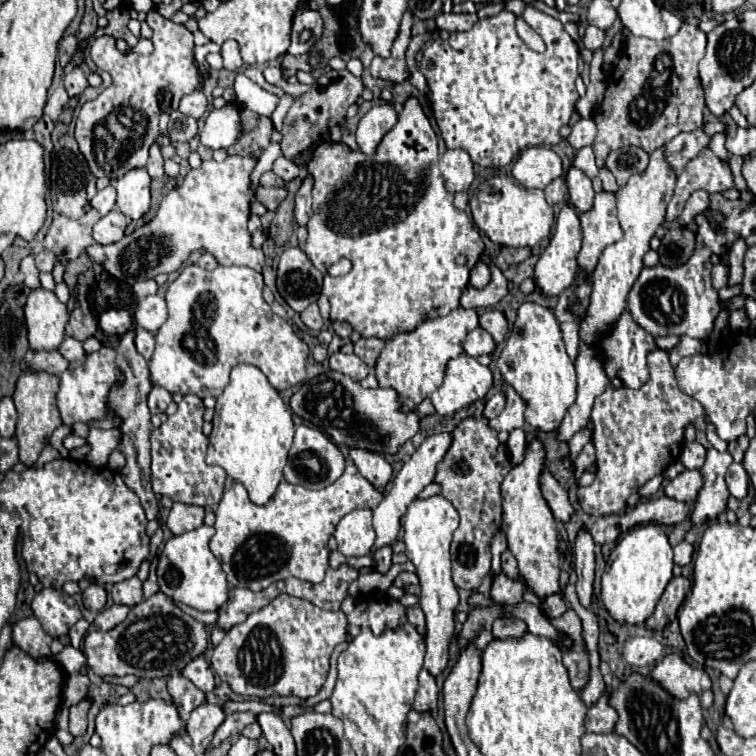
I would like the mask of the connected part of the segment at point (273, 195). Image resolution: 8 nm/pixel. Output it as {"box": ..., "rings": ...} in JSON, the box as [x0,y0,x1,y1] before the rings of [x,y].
{"box":[257,185,287,211],"rings":[[[261,185],[257,188],[257,201],[262,203],[270,211],[275,211],[286,196],[287,191],[282,188],[265,188]]]}

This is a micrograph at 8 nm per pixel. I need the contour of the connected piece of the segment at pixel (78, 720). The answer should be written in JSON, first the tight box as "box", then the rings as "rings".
{"box":[69,698,93,736],"rings":[[[83,698],[79,704],[73,704],[69,708],[69,732],[73,736],[81,736],[85,732],[85,728],[87,728],[87,712],[89,712],[91,704],[93,704],[93,700]]]}

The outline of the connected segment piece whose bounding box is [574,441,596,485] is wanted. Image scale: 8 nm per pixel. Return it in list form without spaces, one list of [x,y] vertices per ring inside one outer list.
[[[590,441],[589,444],[586,444],[583,447],[582,451],[574,460],[574,465],[576,467],[574,476],[577,485],[580,477],[582,476],[583,472],[585,472],[586,468],[593,465],[593,463],[595,462],[596,462],[595,448],[594,445],[592,444],[592,441]]]

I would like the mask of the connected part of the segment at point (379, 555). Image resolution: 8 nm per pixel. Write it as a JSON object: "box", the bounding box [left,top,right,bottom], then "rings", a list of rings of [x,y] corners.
{"box":[373,546,391,572],"rings":[[[391,546],[377,548],[375,554],[373,554],[373,558],[377,562],[377,570],[379,572],[387,572],[391,568]]]}

